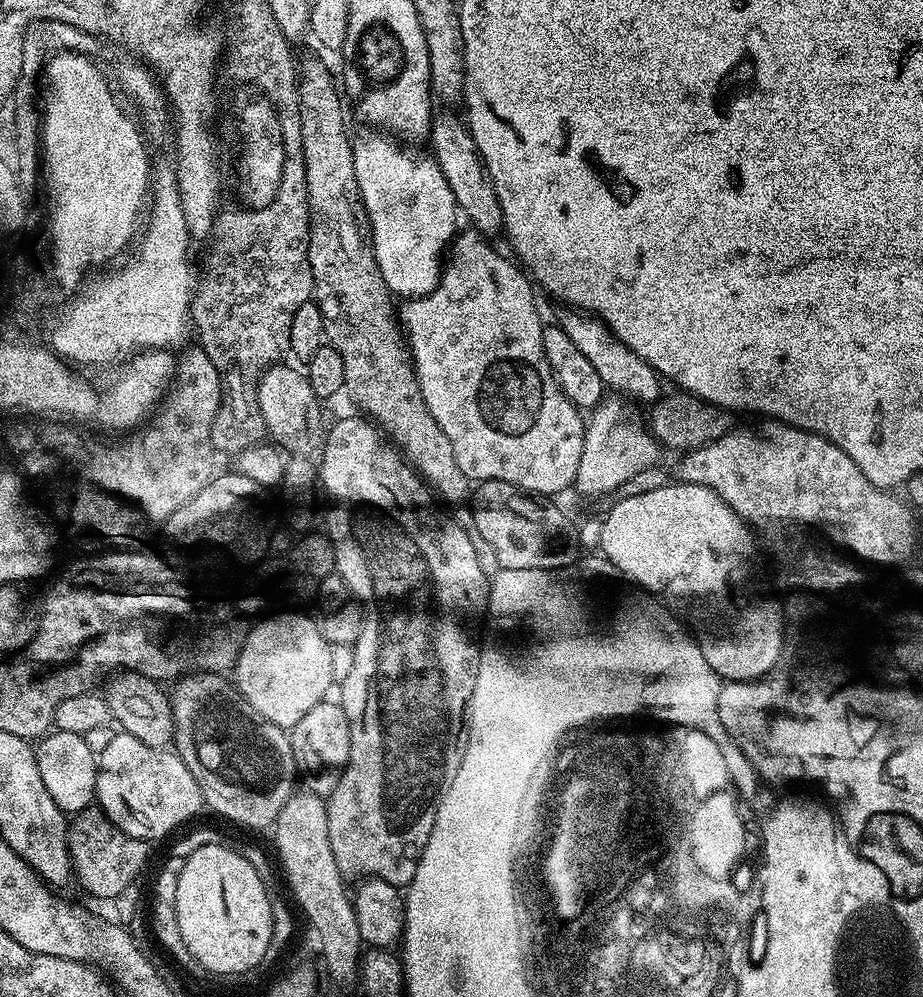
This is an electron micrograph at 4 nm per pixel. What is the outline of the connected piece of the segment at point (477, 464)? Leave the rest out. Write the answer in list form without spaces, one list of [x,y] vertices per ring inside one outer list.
[[[475,230],[467,231],[464,233],[461,231],[453,239],[450,245],[450,255],[443,265],[436,289],[425,296],[405,299],[398,308],[398,319],[407,339],[408,349],[412,352],[412,365],[416,368],[418,386],[422,390],[426,408],[430,410],[430,414],[434,414],[434,422],[438,422],[438,426],[442,426],[442,434],[450,438],[450,446],[454,446],[454,458],[458,458],[458,467],[462,469],[462,474],[468,476],[469,481],[501,480],[507,484],[513,484],[522,492],[535,494],[540,498],[552,498],[555,497],[555,492],[560,492],[563,488],[571,489],[575,485],[578,462],[582,462],[584,453],[586,420],[581,409],[568,401],[566,394],[556,385],[555,376],[552,375],[552,367],[546,358],[544,349],[545,325],[540,324],[540,312],[536,309],[536,296],[532,293],[533,281],[529,279],[525,269],[519,263],[511,264],[502,253],[495,252],[484,241],[487,240],[485,233]]]

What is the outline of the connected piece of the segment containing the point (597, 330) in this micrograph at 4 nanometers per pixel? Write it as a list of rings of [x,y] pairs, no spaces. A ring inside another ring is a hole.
[[[583,310],[564,311],[568,312],[561,314],[558,326],[566,334],[566,338],[570,338],[570,342],[574,342],[574,346],[578,346],[578,350],[582,350],[582,354],[588,359],[590,366],[594,366],[594,370],[598,370],[598,378],[602,378],[605,389],[614,388],[618,391],[615,393],[621,397],[632,402],[641,400],[645,406],[651,406],[660,399],[662,395],[660,373],[655,372],[645,360],[638,358],[638,354],[634,354],[634,350],[621,344],[603,320]]]

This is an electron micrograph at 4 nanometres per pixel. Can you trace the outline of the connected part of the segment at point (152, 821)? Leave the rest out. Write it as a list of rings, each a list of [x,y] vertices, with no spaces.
[[[120,730],[110,738],[110,746],[102,750],[96,769],[96,799],[100,811],[105,812],[126,834],[139,840],[155,842],[168,836],[179,824],[184,824],[199,808],[202,808],[200,787],[194,774],[182,762],[175,751],[146,746],[129,732]]]

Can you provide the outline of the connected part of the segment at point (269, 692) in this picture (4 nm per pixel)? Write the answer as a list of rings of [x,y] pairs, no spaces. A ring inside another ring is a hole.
[[[284,612],[281,614],[281,616],[272,616],[272,617],[271,616],[272,615],[269,615],[267,618],[264,618],[264,619],[269,618],[269,620],[264,620],[261,622],[261,624],[254,625],[253,628],[250,630],[247,629],[246,635],[243,637],[243,644],[241,646],[241,652],[238,654],[238,658],[236,660],[236,664],[234,667],[234,683],[235,683],[236,689],[239,690],[239,692],[242,694],[242,698],[246,698],[246,702],[250,702],[250,706],[254,706],[254,710],[262,718],[266,718],[268,721],[270,721],[271,724],[277,724],[277,726],[279,728],[283,728],[285,730],[291,730],[292,727],[294,727],[295,724],[298,722],[298,718],[303,718],[304,715],[306,715],[306,710],[314,710],[314,706],[318,706],[318,702],[322,702],[323,700],[325,700],[325,698],[329,695],[329,693],[331,693],[328,691],[331,690],[332,684],[333,684],[333,688],[334,688],[334,677],[332,675],[332,663],[330,662],[330,654],[332,653],[332,645],[329,644],[328,639],[326,639],[324,637],[324,635],[322,634],[320,625],[319,625],[319,623],[317,623],[317,621],[315,619],[312,621],[310,617],[303,616],[303,614],[300,612]]]

